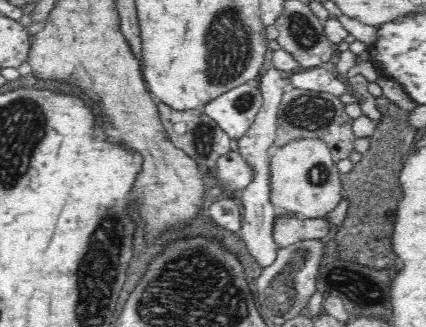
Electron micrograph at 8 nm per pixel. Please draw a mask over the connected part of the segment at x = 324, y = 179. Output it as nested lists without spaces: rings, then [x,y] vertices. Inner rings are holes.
[[[292,139],[273,149],[270,159],[270,200],[276,210],[301,218],[322,218],[342,200],[341,174],[328,145],[320,139]]]

